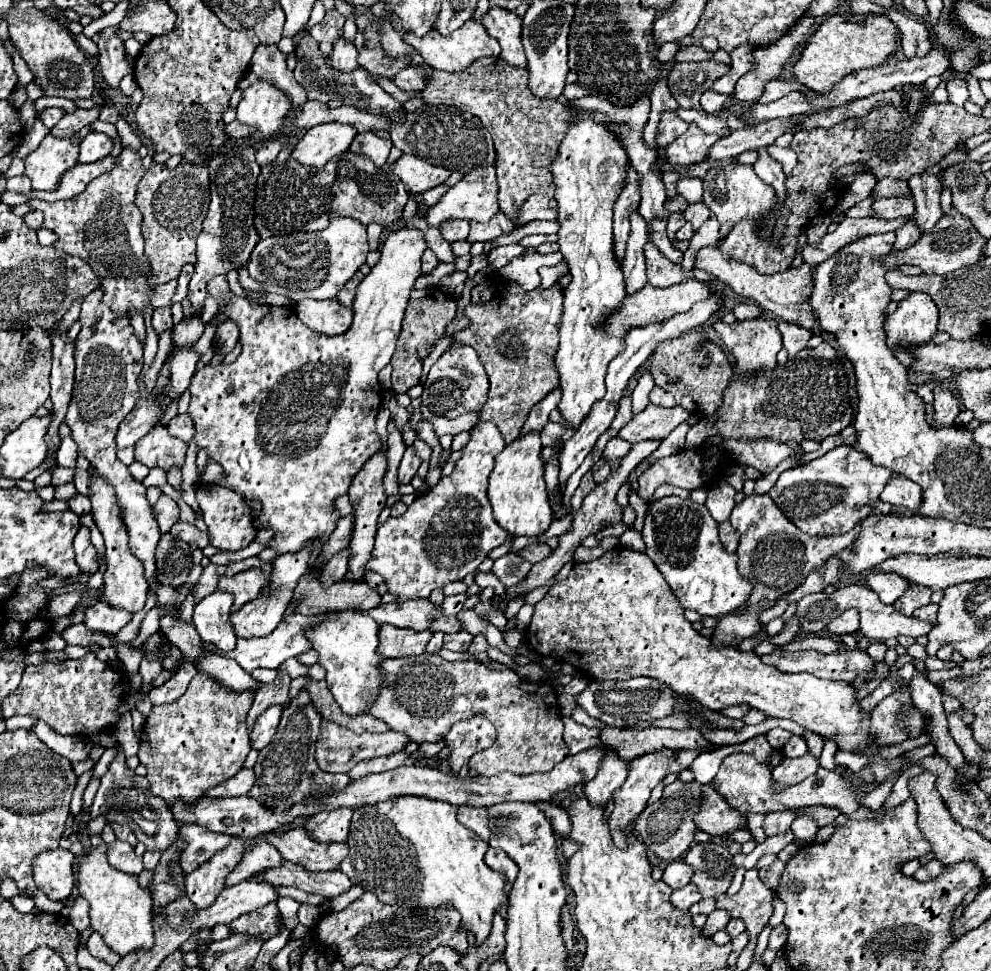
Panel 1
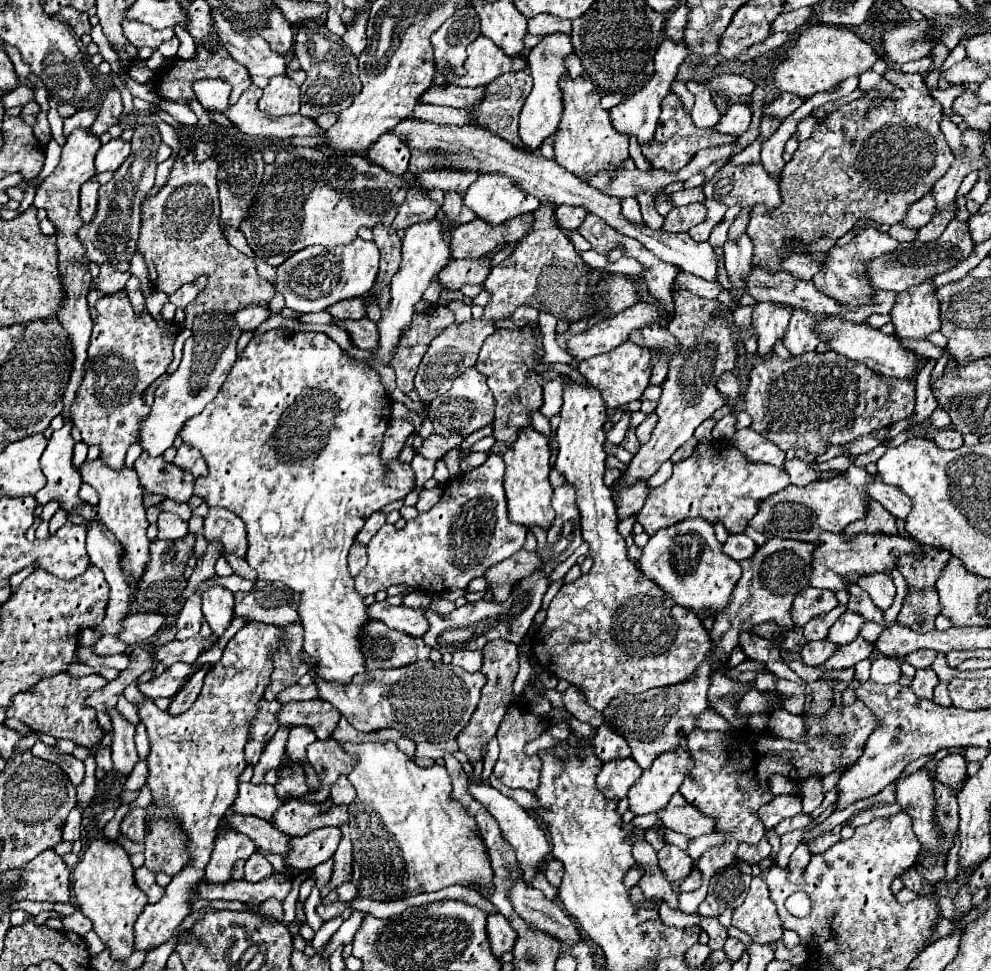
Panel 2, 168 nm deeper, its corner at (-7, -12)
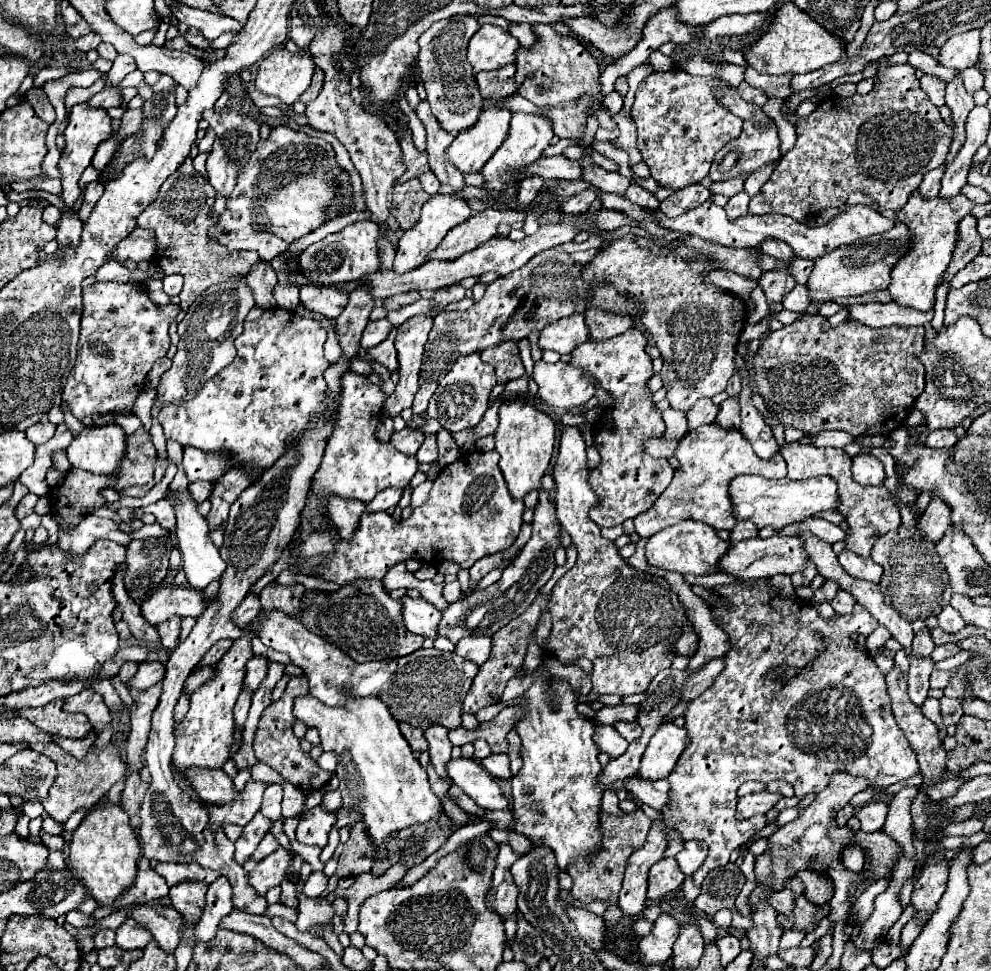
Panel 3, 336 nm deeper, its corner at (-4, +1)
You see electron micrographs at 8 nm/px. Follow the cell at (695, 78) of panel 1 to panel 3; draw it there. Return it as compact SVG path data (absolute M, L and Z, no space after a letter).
M746 68L744 80L752 84L754 88L764 90L768 96L778 96L778 98L790 98L794 92L790 92L790 80L794 74L786 76L770 76L770 74L760 74L754 68Z

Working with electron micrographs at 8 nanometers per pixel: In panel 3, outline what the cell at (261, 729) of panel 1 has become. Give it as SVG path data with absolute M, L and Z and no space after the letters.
M254 654L248 664L246 664L246 684L250 686L250 690L256 690L258 684L266 678L266 668L268 668L268 658L262 654Z

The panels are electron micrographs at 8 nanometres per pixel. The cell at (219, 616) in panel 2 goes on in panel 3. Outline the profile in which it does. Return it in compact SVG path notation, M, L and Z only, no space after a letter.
M170 488L168 494L172 496L172 504L174 504L174 512L176 512L176 532L174 534L178 540L178 550L182 552L182 570L192 588L206 588L212 580L222 578L222 574L226 570L226 562L220 558L218 548L212 544L210 534L208 534L208 520L198 512L198 502L194 502L190 492L188 490L176 492Z

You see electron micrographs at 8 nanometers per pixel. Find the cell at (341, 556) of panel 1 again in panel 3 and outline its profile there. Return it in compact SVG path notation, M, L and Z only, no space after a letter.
M334 496L334 500L330 500L330 508L326 508L328 518L336 524L336 528L340 530L340 536L346 540L352 538L362 510L364 510L362 502L342 500L340 496Z

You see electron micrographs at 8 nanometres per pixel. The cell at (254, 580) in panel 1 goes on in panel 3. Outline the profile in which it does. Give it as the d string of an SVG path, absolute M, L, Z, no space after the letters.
M410 596L400 598L404 604L404 624L406 630L410 630L412 634L424 636L424 638L436 638L438 636L438 624L442 620L442 614L428 604L424 598L412 600Z

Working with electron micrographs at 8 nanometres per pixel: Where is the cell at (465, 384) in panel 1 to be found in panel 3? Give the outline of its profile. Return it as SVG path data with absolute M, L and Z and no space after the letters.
M480 354L460 356L454 362L452 370L440 380L434 396L430 398L426 414L430 418L438 420L448 432L474 428L482 420L484 412L488 410L488 398L490 398L490 392L494 386L496 386L494 368L490 368L490 364L482 362Z

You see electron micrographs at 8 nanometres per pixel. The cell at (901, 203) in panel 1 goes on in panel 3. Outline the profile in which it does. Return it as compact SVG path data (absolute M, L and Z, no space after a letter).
M938 166L936 170L930 170L924 174L924 180L920 184L920 194L926 198L936 198L940 192L940 180L944 176L944 166Z

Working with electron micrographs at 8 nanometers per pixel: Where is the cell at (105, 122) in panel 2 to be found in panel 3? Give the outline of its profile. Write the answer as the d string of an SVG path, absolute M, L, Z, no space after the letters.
M118 54L118 58L114 60L114 64L112 64L110 72L108 72L108 82L110 82L112 86L118 86L118 82L120 82L126 74L134 72L136 68L138 68L138 66L134 64L134 60L130 60L130 56Z

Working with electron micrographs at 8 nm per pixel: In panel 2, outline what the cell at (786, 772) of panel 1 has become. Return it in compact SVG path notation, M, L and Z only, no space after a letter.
M775 795L773 801L761 805L761 809L757 811L759 819L763 821L763 825L767 829L775 827L781 819L787 819L787 817L793 817L801 813L801 797L799 795Z

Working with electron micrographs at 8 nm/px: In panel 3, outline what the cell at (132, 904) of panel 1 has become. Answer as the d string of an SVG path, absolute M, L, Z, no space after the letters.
M102 798L72 832L70 838L70 862L80 876L80 882L92 898L102 906L108 906L124 892L136 878L136 864L142 856L138 848L138 832L130 826L128 814L120 804L112 804L108 798Z

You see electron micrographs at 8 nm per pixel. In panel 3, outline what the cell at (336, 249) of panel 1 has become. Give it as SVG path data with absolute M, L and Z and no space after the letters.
M354 222L336 234L328 234L324 240L308 246L298 256L298 266L302 274L312 282L334 284L334 282L352 282L366 274L378 270L378 240L380 228L374 222Z

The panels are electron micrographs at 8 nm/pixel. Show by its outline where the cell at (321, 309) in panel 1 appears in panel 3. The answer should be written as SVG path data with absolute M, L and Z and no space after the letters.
M376 320L376 322L368 322L364 334L362 334L362 348L368 350L368 348L374 348L378 346L378 342L386 340L386 336L390 334L394 326L388 322L388 320Z

